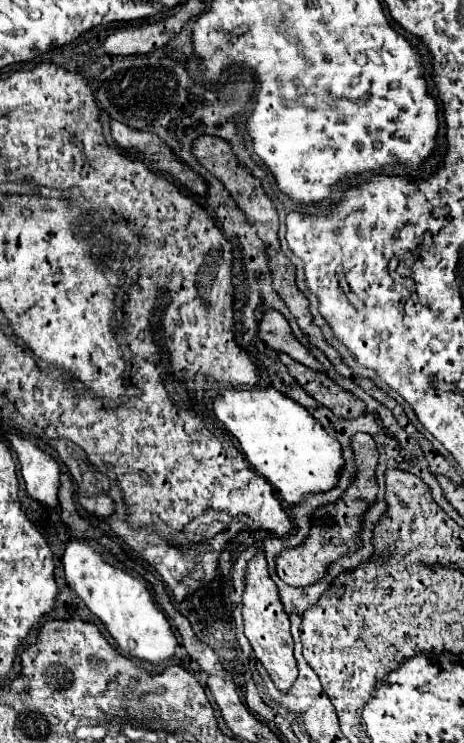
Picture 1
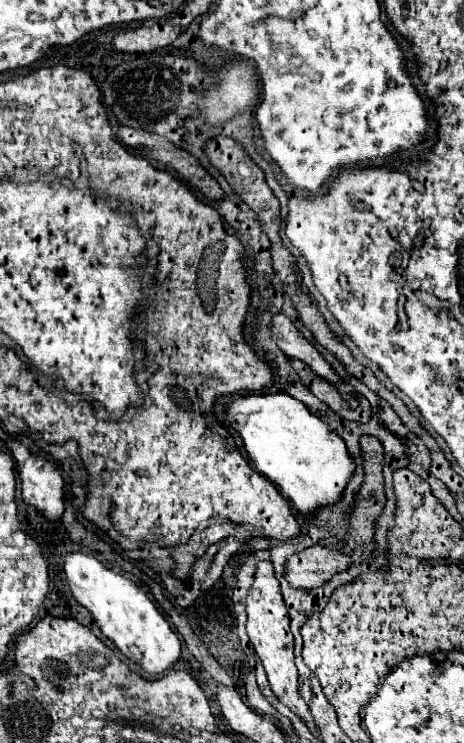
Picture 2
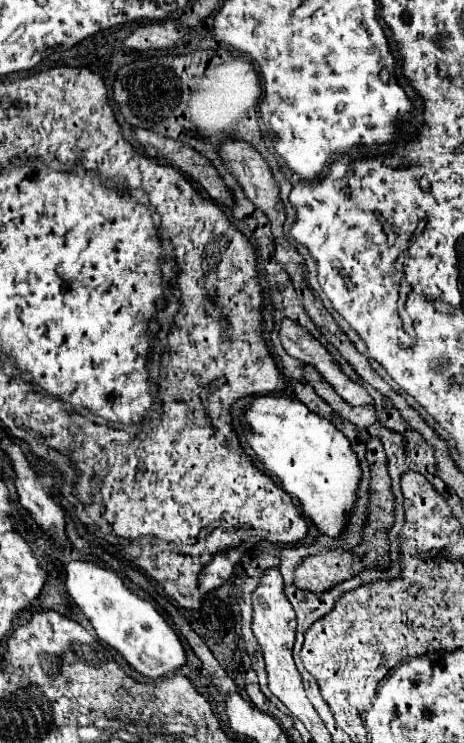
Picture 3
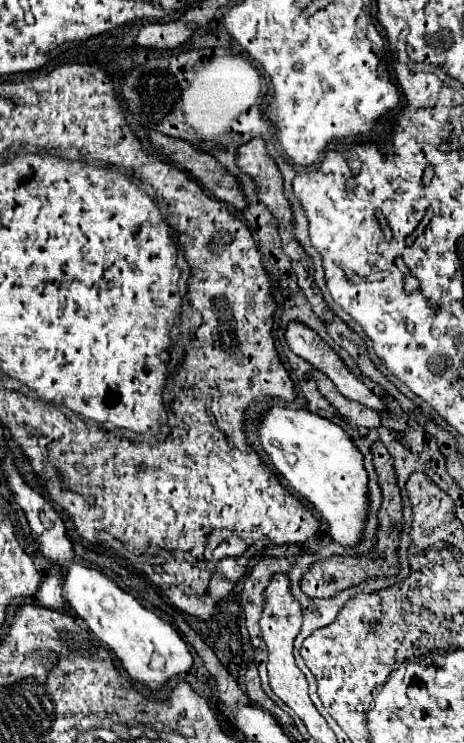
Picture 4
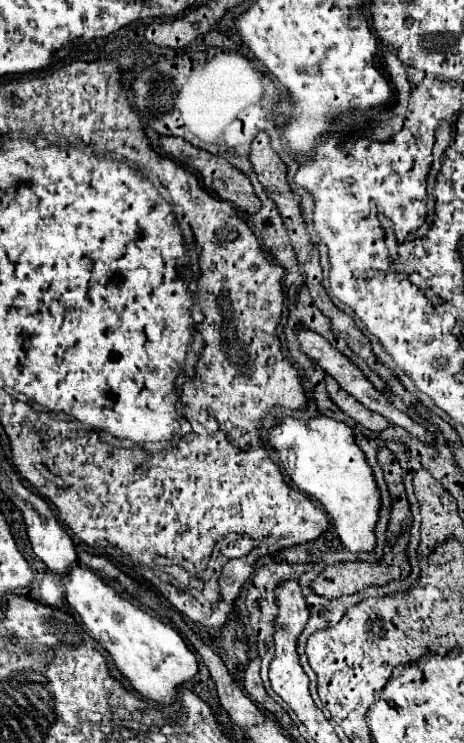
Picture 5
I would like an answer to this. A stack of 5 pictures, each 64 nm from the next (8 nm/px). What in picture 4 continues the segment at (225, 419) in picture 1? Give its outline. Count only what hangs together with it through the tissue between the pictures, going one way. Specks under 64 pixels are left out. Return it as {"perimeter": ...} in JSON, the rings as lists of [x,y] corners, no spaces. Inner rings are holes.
{"perimeter":[[[284,404],[268,406],[256,428],[260,446],[274,470],[288,482],[290,492],[310,504],[328,526],[330,538],[342,546],[358,544],[368,514],[368,474],[350,436],[334,422],[308,412],[308,408],[288,408]]]}

